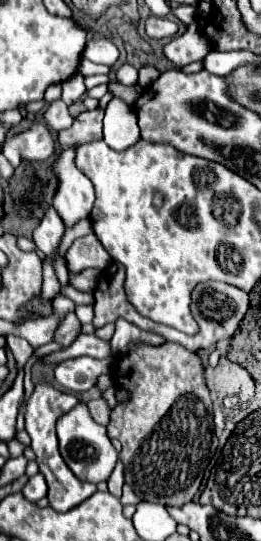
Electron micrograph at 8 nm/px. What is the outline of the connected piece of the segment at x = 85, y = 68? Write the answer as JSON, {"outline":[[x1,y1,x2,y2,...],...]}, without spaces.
{"outline":[[81,55,81,61,79,61,79,72,83,76,89,76,94,74,108,75,109,71,110,71,109,66,93,64,83,55]]}

